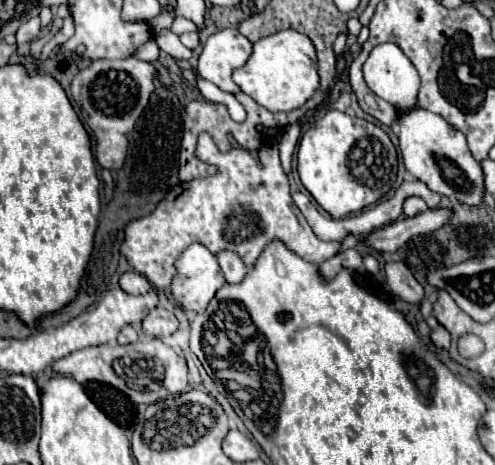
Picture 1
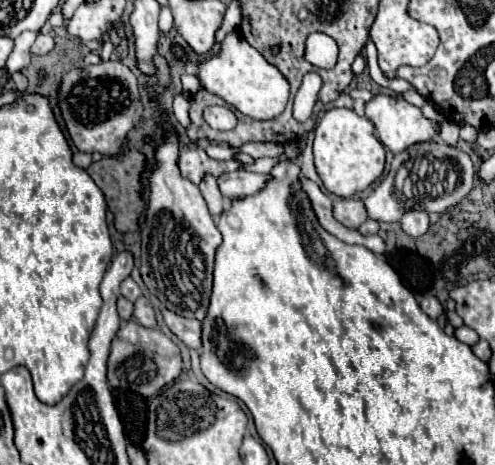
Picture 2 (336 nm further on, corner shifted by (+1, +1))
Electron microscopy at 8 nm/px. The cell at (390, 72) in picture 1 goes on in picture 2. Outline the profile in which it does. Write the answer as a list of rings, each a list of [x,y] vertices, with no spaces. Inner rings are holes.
[[[374,95],[364,109],[366,117],[376,125],[378,129],[378,137],[382,141],[384,147],[388,147],[392,153],[404,151],[406,147],[420,143],[420,141],[430,141],[436,137],[436,123],[428,121],[418,107],[410,105],[408,101],[400,99],[400,97],[390,97],[390,95]]]

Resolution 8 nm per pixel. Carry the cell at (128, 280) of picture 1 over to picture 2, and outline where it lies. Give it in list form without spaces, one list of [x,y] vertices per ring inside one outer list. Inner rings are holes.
[[[164,309],[164,321],[170,327],[170,331],[176,333],[178,339],[186,347],[190,347],[190,349],[200,349],[202,347],[202,339],[200,339],[202,325],[198,321],[194,321],[194,319],[182,319],[182,317],[174,315],[174,313],[168,315],[166,309]]]

